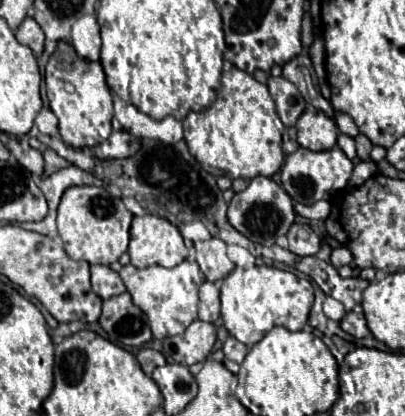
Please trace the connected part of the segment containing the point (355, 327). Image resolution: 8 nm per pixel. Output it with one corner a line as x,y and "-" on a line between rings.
347,312
341,320
341,328
355,338
365,338
369,334
369,328
365,324
365,316
357,314
357,312

